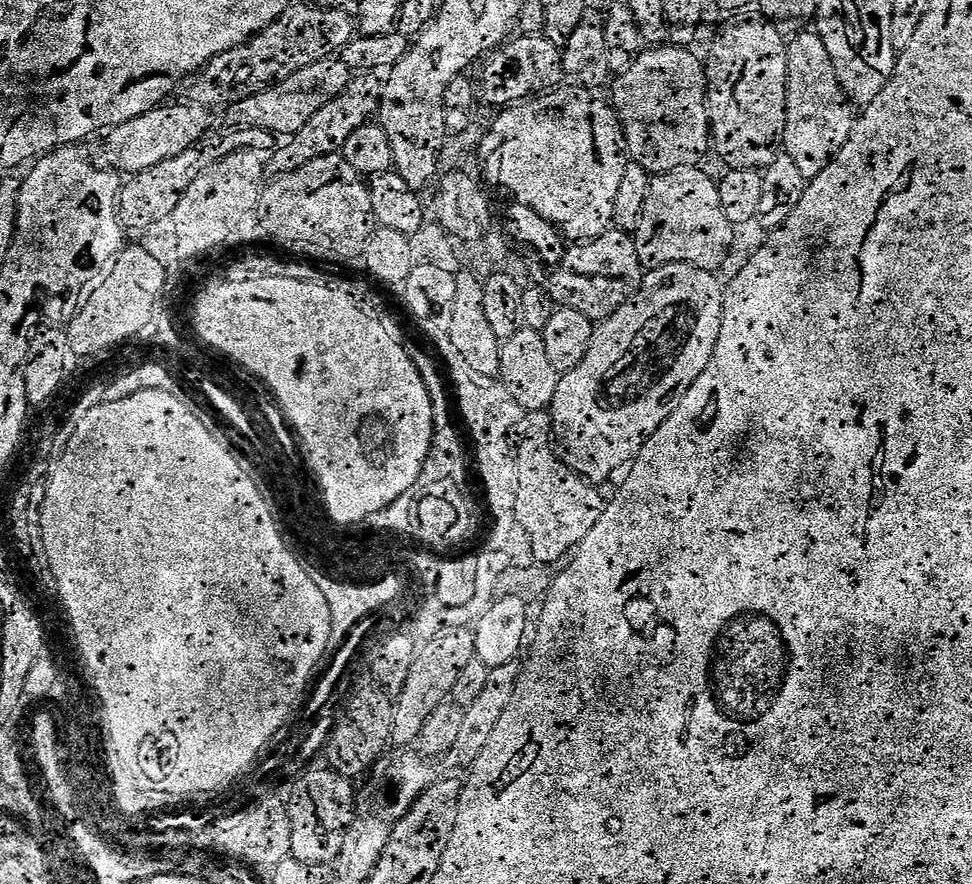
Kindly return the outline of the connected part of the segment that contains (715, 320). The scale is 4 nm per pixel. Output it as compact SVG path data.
M667 264L651 269L640 283L640 289L614 315L595 325L582 362L561 375L550 405L551 435L559 459L567 468L593 485L603 485L603 480L610 479L620 467L631 465L658 426L670 418L686 390L698 382L698 374L710 366L714 346L718 346L725 290L718 277L692 264Z

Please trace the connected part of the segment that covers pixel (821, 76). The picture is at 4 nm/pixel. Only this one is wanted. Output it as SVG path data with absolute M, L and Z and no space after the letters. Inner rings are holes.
M808 30L797 31L787 41L788 97L782 148L790 158L794 158L805 181L810 182L822 174L822 170L826 170L842 146L846 146L852 129L854 108L838 82L834 62L830 62L830 53L826 51L826 42L822 42L819 32L804 31Z

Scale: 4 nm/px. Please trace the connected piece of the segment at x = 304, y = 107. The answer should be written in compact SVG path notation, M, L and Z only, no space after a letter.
M340 58L319 60L310 66L306 66L302 70L298 70L298 74L286 78L282 83L273 84L266 90L262 90L256 96L242 98L242 102L234 102L233 104L227 105L223 109L225 129L261 128L267 132L276 133L277 137L280 138L291 138L296 135L298 130L302 130L302 126L306 126L306 122L310 122L310 118L314 118L314 114L318 114L318 110L322 110L322 106L330 103L335 96L341 96L349 87L349 84L350 71L343 65Z

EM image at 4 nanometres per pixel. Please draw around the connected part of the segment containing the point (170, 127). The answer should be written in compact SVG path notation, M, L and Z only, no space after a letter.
M194 102L188 104L165 103L159 108L151 108L146 114L130 122L122 122L117 128L107 129L104 140L104 160L109 169L117 173L135 174L145 172L186 150L196 147L205 139L204 131L211 126L209 109Z

